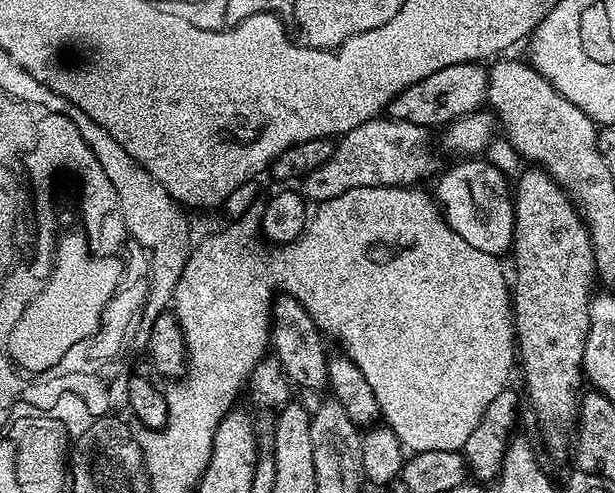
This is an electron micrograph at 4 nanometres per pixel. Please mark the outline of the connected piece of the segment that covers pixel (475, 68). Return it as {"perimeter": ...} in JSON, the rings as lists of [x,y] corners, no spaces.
{"perimeter":[[[466,61],[453,67],[441,67],[441,71],[433,71],[433,75],[421,79],[421,83],[413,83],[393,98],[389,106],[390,116],[405,123],[446,127],[453,121],[468,117],[470,113],[480,112],[487,100],[488,70],[483,68],[482,64]]]}

